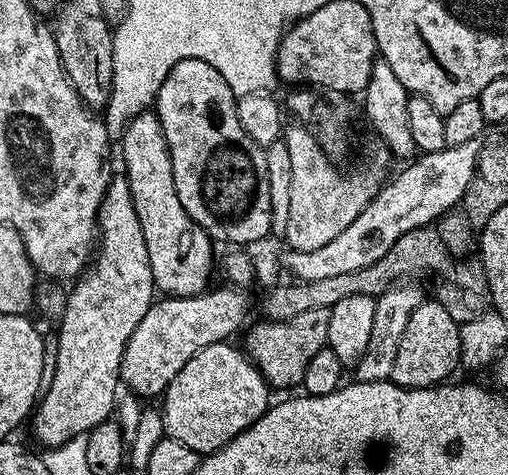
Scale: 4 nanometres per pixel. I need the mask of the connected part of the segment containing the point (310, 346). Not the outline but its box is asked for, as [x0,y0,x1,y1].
[244,309,329,390]

